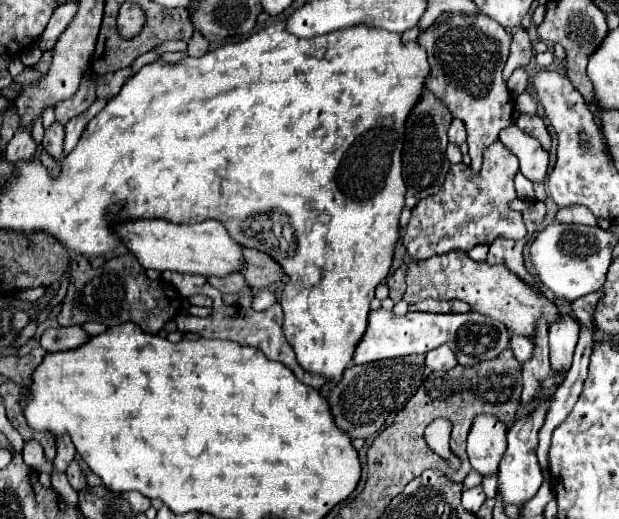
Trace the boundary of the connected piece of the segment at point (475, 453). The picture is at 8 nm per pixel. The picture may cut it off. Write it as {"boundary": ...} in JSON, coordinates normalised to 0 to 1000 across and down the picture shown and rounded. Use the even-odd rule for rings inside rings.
{"boundary":[[[771,800],[754,842],[754,877],[777,915],[793,915],[819,865],[819,819],[793,800]]]}

